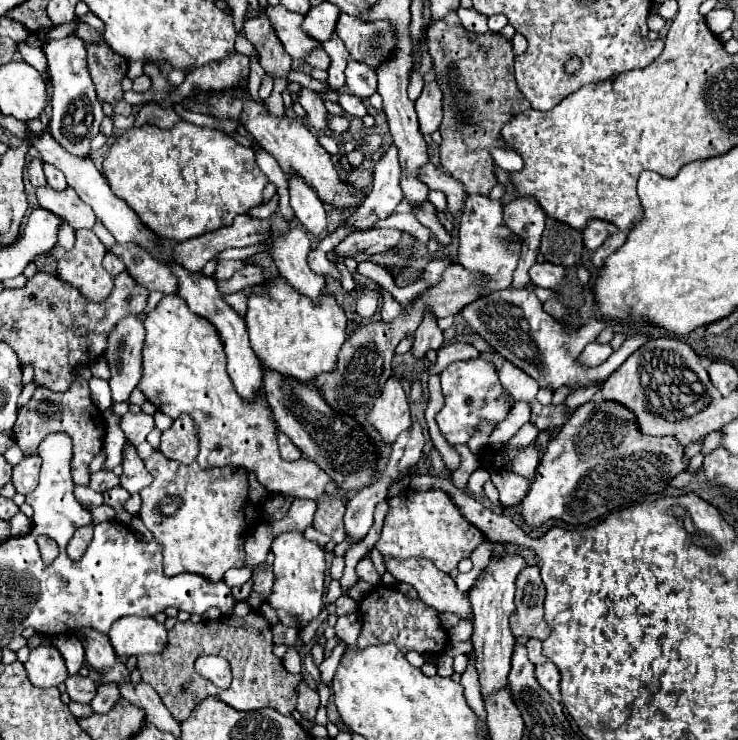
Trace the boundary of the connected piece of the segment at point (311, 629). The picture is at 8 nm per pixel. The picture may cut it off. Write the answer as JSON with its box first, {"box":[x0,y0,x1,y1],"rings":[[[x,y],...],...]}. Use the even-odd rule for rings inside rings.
{"box":[301,610,329,645],"rings":[[[323,610],[321,615],[316,619],[312,620],[302,631],[301,631],[301,639],[304,645],[307,645],[311,642],[313,637],[315,637],[317,630],[319,629],[322,622],[327,618],[329,613],[327,610]]]}

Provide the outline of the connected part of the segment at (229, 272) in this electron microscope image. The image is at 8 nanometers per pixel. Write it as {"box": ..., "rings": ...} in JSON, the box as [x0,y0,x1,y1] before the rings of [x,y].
{"box":[213,261,243,281],"rings":[[[219,261],[217,263],[217,269],[213,273],[213,279],[215,281],[223,281],[223,279],[229,279],[233,277],[235,271],[239,271],[243,267],[243,261]]]}

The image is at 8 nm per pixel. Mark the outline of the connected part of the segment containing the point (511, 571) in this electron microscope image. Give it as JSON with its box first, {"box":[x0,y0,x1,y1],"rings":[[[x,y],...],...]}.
{"box":[469,553,525,697],"rings":[[[505,553],[499,559],[493,559],[485,575],[477,581],[477,585],[469,591],[469,601],[473,607],[473,653],[475,653],[475,669],[479,673],[479,683],[481,683],[481,697],[493,695],[499,689],[507,687],[507,675],[511,667],[511,653],[515,647],[515,639],[509,627],[509,617],[515,611],[513,603],[513,593],[515,593],[515,581],[519,571],[525,567],[523,557],[517,553]]]}

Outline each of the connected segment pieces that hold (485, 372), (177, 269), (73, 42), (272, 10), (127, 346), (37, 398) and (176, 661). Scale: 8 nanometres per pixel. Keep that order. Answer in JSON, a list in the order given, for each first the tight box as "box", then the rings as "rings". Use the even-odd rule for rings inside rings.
[{"box":[435,357,511,447],"rings":[[[483,357],[455,361],[455,363],[447,365],[441,371],[441,389],[443,389],[445,405],[435,415],[435,421],[439,425],[441,435],[447,439],[447,443],[451,447],[467,443],[483,421],[499,425],[507,417],[507,413],[511,411],[507,391],[503,389],[501,381],[497,377],[497,369],[489,361],[485,361]]]},{"box":[169,265,263,403],"rings":[[[169,265],[171,271],[175,273],[177,281],[179,281],[179,297],[185,299],[187,307],[205,317],[209,323],[213,323],[213,327],[217,329],[221,341],[223,341],[223,351],[227,355],[227,373],[233,381],[233,387],[235,391],[241,395],[241,399],[245,403],[251,403],[257,393],[261,391],[261,385],[263,385],[263,371],[261,371],[261,363],[257,363],[257,355],[253,355],[253,349],[249,347],[249,335],[245,331],[245,321],[241,315],[237,315],[237,311],[233,311],[233,307],[229,307],[221,293],[217,291],[217,285],[211,277],[203,277],[201,273],[191,273],[187,269],[183,269],[181,265]]]},{"box":[43,35,103,157],"rings":[[[69,35],[63,41],[51,41],[43,45],[43,53],[49,61],[51,75],[51,123],[49,133],[53,139],[63,145],[71,155],[87,157],[91,151],[91,139],[99,133],[99,123],[103,119],[101,103],[95,95],[95,87],[87,69],[87,51],[79,37]]]},{"box":[259,5,317,59],"rings":[[[265,5],[265,9],[259,9],[259,13],[265,13],[267,19],[273,23],[273,29],[277,31],[277,37],[283,43],[283,49],[293,57],[293,59],[305,59],[305,55],[317,47],[317,41],[307,37],[301,31],[301,21],[303,15],[291,13],[281,5]]]},{"box":[105,315,145,401],"rings":[[[129,315],[109,335],[105,359],[111,369],[113,401],[127,401],[141,379],[141,347],[145,339],[145,315]]]},{"box":[13,377,105,485],"rings":[[[77,377],[73,381],[73,385],[69,387],[69,391],[65,391],[65,393],[55,393],[55,391],[45,389],[45,387],[35,389],[31,401],[17,415],[17,421],[13,427],[13,437],[25,455],[35,455],[41,439],[45,439],[49,433],[55,433],[55,431],[65,431],[73,439],[73,461],[71,461],[73,481],[77,485],[81,485],[83,479],[85,481],[89,479],[91,459],[103,447],[103,435],[97,437],[97,431],[105,431],[103,415],[95,407],[95,403],[91,401],[89,383],[83,377]]]},{"box":[137,609,301,723],"rings":[[[251,609],[251,613],[247,617],[221,617],[217,621],[199,621],[197,625],[191,621],[177,621],[173,629],[169,629],[169,647],[165,651],[161,651],[161,655],[139,655],[137,657],[137,667],[141,671],[141,679],[145,683],[149,683],[161,697],[161,701],[165,703],[165,707],[169,709],[169,713],[181,723],[183,719],[187,719],[193,711],[193,705],[199,699],[205,699],[207,695],[215,695],[221,701],[225,701],[227,705],[231,705],[237,711],[255,711],[255,709],[263,709],[263,707],[271,707],[283,715],[289,715],[295,709],[295,701],[297,701],[297,685],[301,683],[301,675],[293,675],[283,667],[283,661],[279,657],[273,655],[273,637],[271,637],[271,625],[265,623],[265,619],[261,619],[261,613],[257,609]],[[199,655],[223,655],[233,669],[233,683],[229,689],[219,689],[217,685],[213,685],[211,681],[205,681],[193,667],[195,659]]]}]

